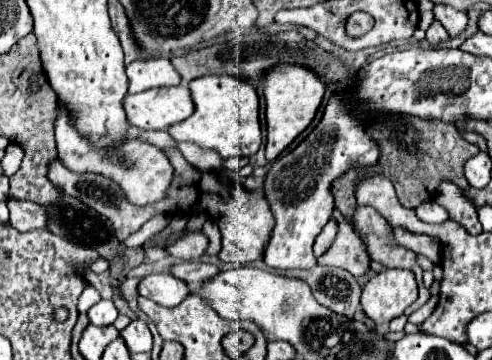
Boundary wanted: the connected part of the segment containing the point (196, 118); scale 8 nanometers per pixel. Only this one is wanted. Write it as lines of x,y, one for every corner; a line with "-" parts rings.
206,75
190,81
192,99
196,111
182,123
176,123
168,129
172,139
176,141
192,141
200,147
214,149
222,159
226,157
250,157
258,151
262,133
260,133
260,117
258,117
258,93
256,89
238,77
228,75

